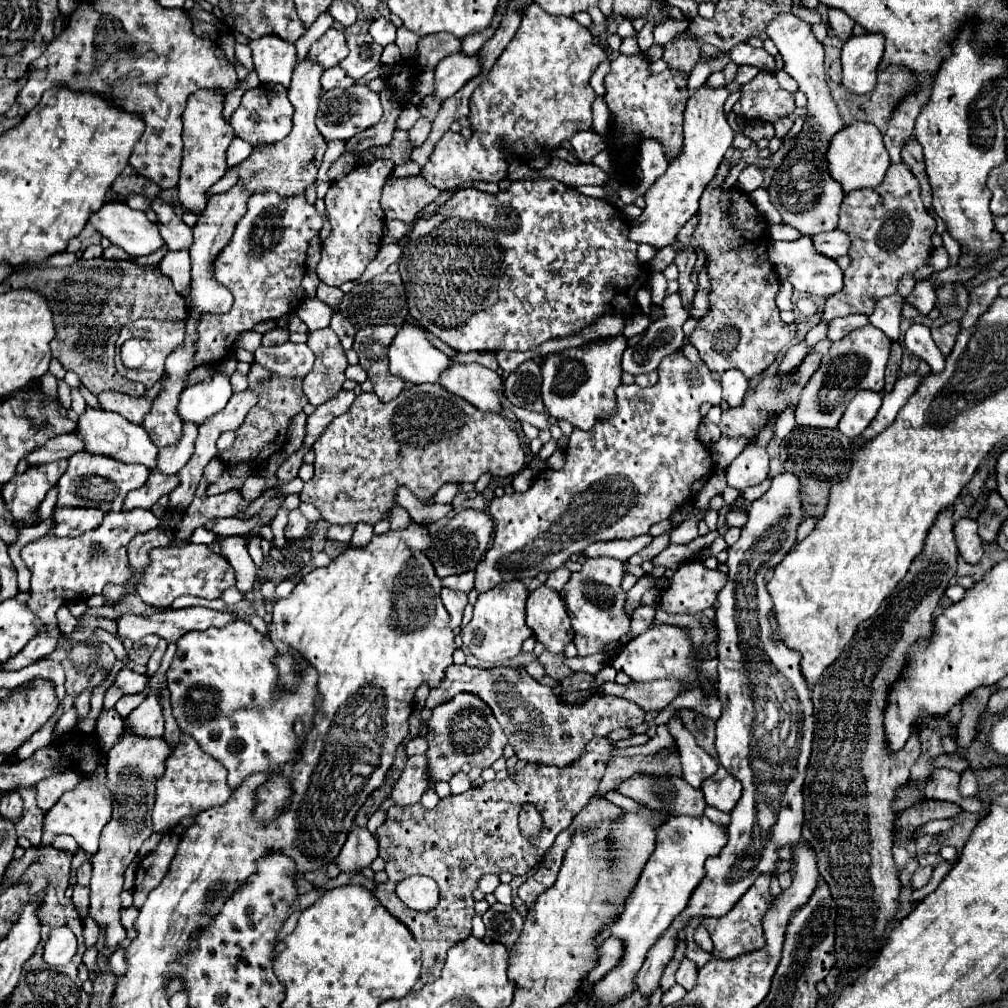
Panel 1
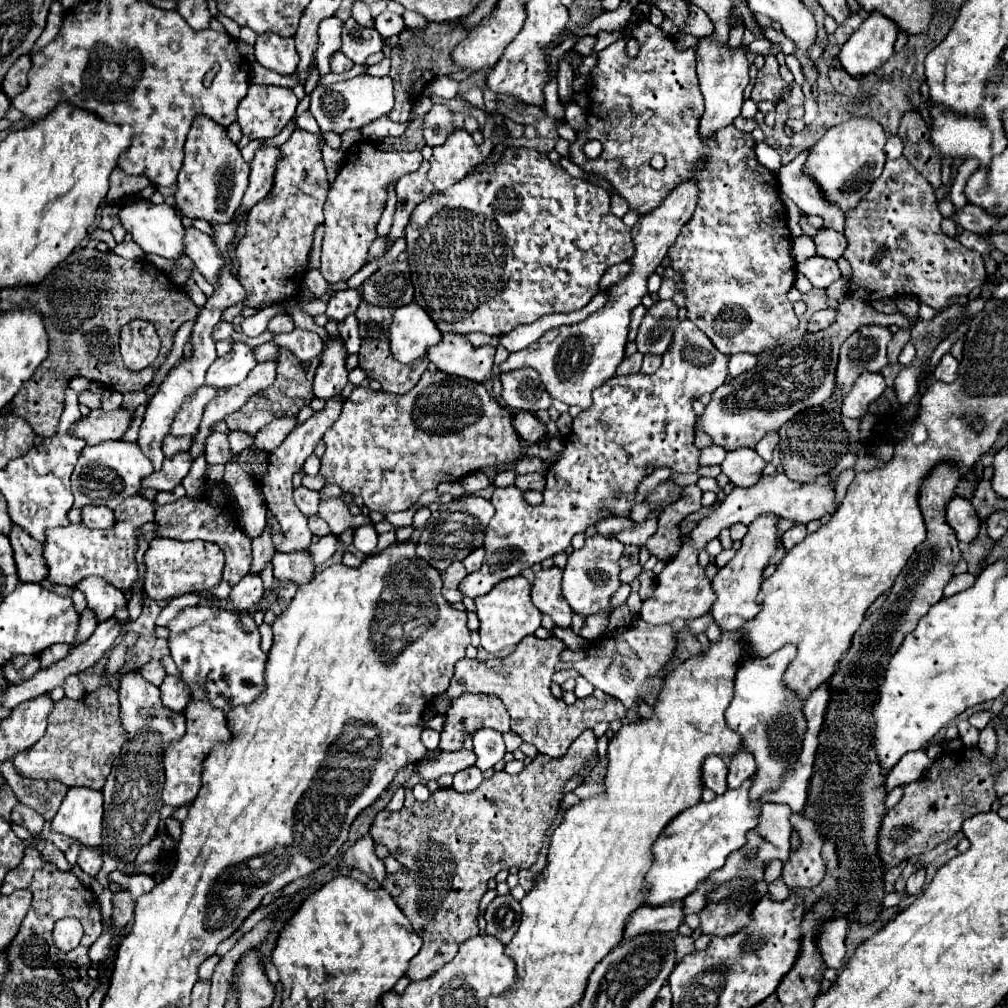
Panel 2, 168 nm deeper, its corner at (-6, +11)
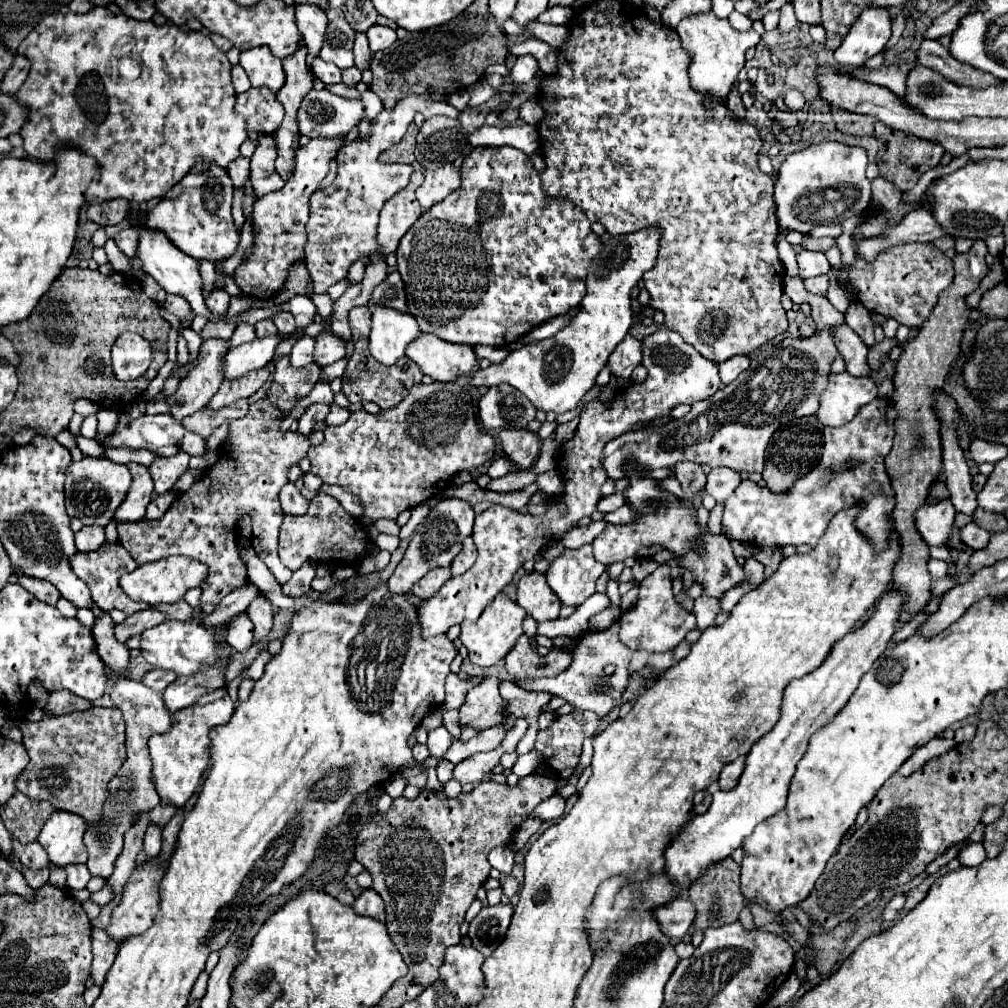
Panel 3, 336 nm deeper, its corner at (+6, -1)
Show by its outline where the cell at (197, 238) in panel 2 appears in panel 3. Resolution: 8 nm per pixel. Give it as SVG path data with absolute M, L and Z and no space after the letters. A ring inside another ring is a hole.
M213 290L207 298L205 298L205 304L209 308L209 312L217 318L223 318L225 312L229 310L229 300L231 296L225 292L225 290Z

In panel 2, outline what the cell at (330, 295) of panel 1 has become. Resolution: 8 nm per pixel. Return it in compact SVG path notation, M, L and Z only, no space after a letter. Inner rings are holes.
M347 288L347 290L337 290L331 294L327 302L327 316L333 320L343 320L345 316L353 314L361 302L361 296L357 290Z

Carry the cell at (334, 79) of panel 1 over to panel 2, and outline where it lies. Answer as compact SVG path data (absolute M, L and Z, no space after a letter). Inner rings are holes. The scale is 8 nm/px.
M335 52L335 56L331 58L331 72L347 72L347 70L351 70L351 66L353 66L353 62L349 60L349 58L345 58L345 54L341 54L341 52Z

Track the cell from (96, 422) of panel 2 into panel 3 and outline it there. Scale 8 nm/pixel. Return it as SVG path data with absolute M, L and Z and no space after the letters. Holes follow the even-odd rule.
M121 414L121 420L117 424L117 432L105 442L103 446L125 446L125 448L145 448L153 452L155 456L173 456L179 450L187 452L191 456L201 456L205 452L205 440L189 430L183 428L183 424L177 424L173 416L169 414L157 414L157 416L141 416L137 420L129 418L127 414Z

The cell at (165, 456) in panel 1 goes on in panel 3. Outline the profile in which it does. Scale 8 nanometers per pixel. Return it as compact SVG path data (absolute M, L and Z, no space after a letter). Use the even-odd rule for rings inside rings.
M219 338L203 340L197 366L187 374L187 378L181 380L177 392L171 398L167 398L175 420L181 422L183 418L191 416L193 412L209 404L211 396L219 390L223 382L221 364L229 348L231 348L229 340L219 340Z

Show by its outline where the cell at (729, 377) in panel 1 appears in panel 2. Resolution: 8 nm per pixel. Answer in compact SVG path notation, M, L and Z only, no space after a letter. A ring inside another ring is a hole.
M733 354L729 358L729 376L735 378L743 372L747 372L749 368L753 368L757 364L757 358L751 354Z

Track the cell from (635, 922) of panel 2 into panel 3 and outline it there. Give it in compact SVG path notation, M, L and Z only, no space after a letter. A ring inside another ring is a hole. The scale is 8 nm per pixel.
M679 896L677 900L673 900L671 904L657 908L655 910L655 918L659 920L661 928L667 932L667 936L671 938L683 938L689 930L689 926L693 924L693 916L695 916L695 908L693 902L687 896Z

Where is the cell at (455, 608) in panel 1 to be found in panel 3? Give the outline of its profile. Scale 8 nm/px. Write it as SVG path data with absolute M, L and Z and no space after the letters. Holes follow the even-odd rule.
M435 568L433 572L427 572L415 586L413 586L413 594L421 600L431 598L433 594L437 594L437 590L451 578L451 568Z

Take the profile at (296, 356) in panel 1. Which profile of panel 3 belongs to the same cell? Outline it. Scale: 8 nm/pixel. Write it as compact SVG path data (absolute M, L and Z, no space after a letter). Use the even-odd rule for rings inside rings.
M303 336L301 340L297 340L297 344L293 346L293 352L289 356L291 366L295 366L295 368L309 366L313 362L313 348L315 348L315 338Z

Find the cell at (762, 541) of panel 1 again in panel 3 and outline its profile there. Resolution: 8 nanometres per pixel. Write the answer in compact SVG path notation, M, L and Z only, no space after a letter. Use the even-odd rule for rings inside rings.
M701 596L695 600L695 606L693 606L693 614L697 618L697 630L705 630L713 624L715 616L721 612L719 608L719 600L717 598L711 598L711 596Z

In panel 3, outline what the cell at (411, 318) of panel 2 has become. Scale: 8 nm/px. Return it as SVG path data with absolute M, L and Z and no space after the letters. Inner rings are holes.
M391 308L371 310L369 350L373 358L385 366L395 364L405 356L405 348L419 336L419 326L407 312L393 312Z

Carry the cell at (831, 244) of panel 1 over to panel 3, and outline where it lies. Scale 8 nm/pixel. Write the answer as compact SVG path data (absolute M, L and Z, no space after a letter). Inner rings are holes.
M803 250L803 252L797 254L797 262L799 262L799 276L801 278L811 278L811 276L827 274L829 268L831 268L823 252Z

